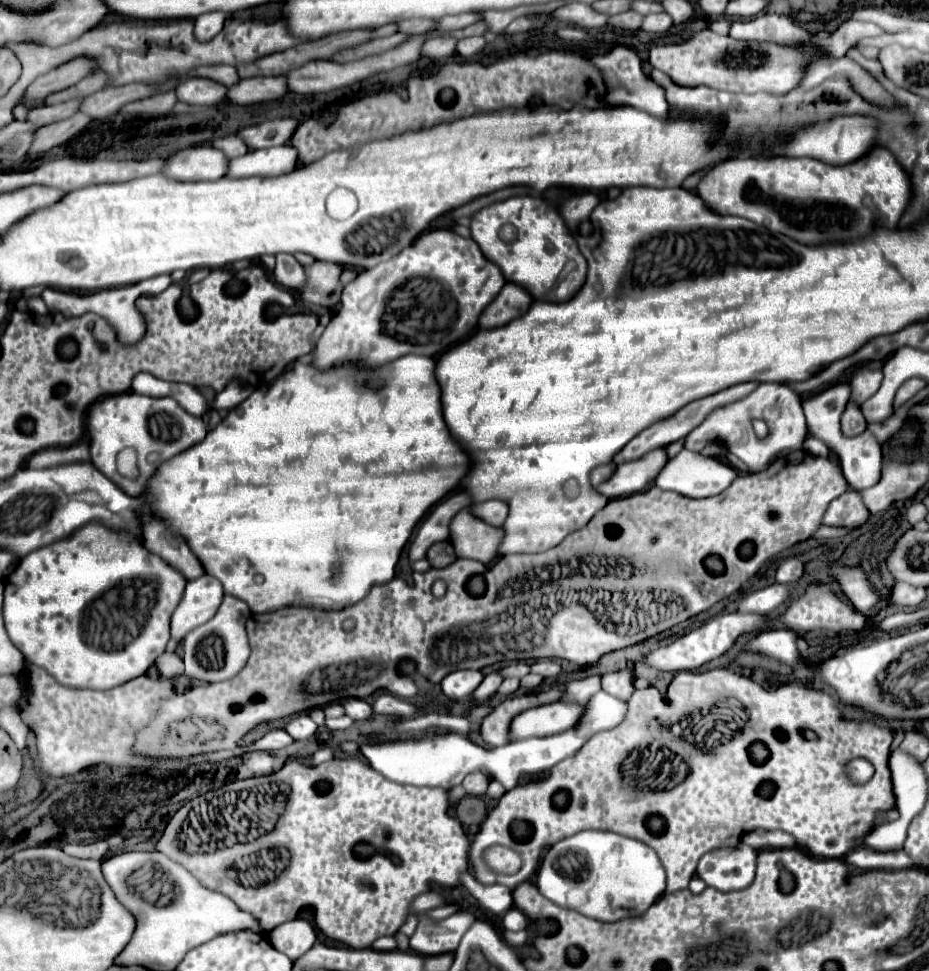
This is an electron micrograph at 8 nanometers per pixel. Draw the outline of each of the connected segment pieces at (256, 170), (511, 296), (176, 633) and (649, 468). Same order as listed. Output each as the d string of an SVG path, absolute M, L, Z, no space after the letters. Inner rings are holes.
M279 145L261 151L249 151L245 157L229 161L227 177L277 177L297 167L297 151L291 145Z
M505 283L499 295L483 309L479 317L479 327L493 329L493 327L505 325L515 317L521 317L523 313L527 313L531 303L533 303L533 297L529 295L527 289L523 289L517 283Z
M201 575L187 583L185 593L171 615L171 639L183 641L183 637L207 623L219 609L223 599L223 587L215 577Z
M665 447L655 449L645 453L645 457L637 461L629 461L617 467L615 475L601 483L597 489L607 497L607 499L617 499L617 497L627 497L633 493L639 493L649 487L649 483L659 475L659 471L667 463L667 451Z

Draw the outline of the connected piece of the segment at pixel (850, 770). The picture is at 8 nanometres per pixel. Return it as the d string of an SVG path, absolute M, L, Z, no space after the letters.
M863 757L861 759L853 759L847 765L847 777L849 777L849 781L855 781L859 785L867 783L873 777L873 773L875 773L873 765L867 759L863 759Z

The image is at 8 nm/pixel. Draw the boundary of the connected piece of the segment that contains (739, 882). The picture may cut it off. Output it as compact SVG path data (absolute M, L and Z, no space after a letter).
M745 843L731 849L709 851L697 863L697 877L719 891L745 889L753 883L757 853L757 849Z

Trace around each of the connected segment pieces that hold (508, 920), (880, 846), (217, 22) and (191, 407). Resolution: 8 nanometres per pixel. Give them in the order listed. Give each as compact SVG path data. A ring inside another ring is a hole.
M511 907L505 915L503 915L503 927L509 931L521 931L527 927L527 917L525 913L521 913L521 909Z
M899 817L895 821L887 821L877 825L867 837L865 837L865 847L879 851L879 853L889 853L889 851L901 851L905 837L907 837L907 827L911 821L905 821L905 817Z
M205 13L195 19L195 37L197 41L211 41L221 29L225 21L225 13Z
M177 383L177 401L181 403L183 409L187 409L189 413L199 415L199 417L208 409L203 395L199 395L199 391L195 387L189 387L185 383Z

